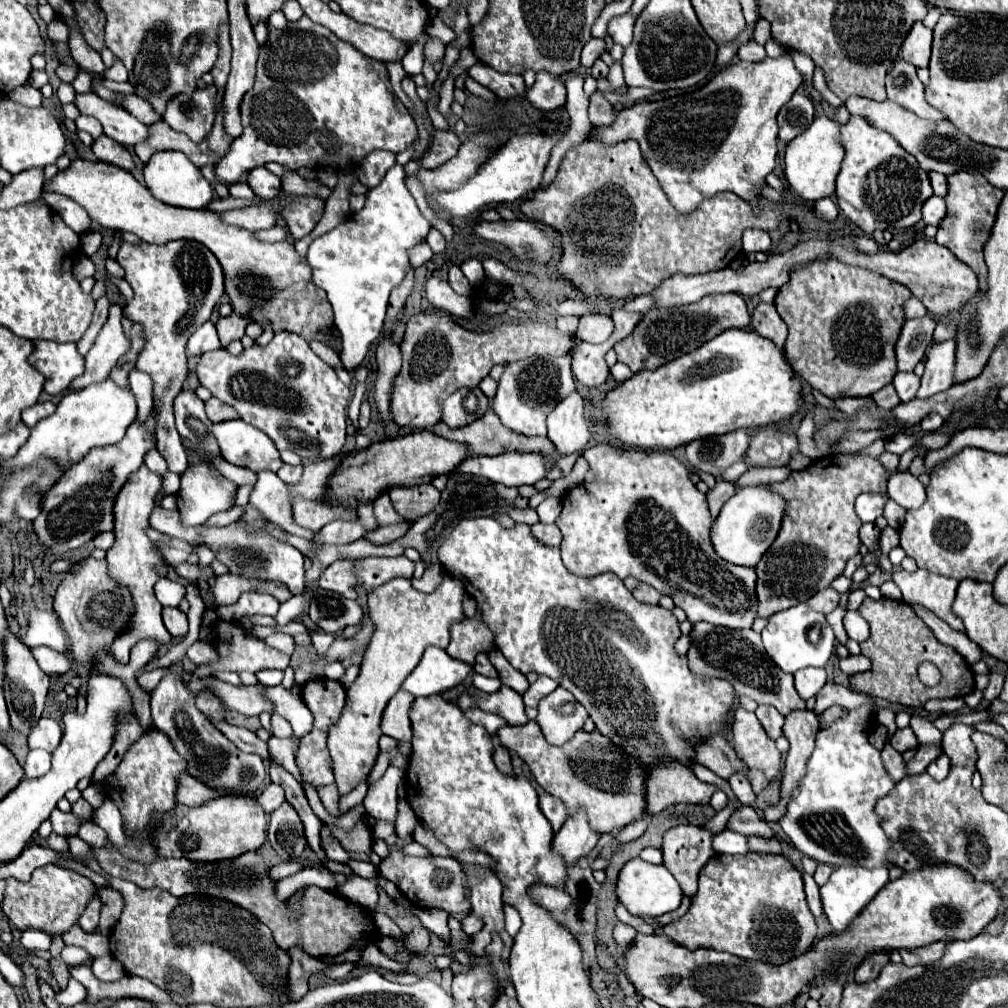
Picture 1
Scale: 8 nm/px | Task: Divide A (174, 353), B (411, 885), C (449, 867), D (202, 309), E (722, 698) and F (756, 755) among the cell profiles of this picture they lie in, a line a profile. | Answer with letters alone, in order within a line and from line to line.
A D
B C
E
F

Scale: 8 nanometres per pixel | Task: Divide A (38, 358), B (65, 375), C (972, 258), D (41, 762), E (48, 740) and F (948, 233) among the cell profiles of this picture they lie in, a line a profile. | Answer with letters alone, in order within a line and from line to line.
A B
C F
D
E

